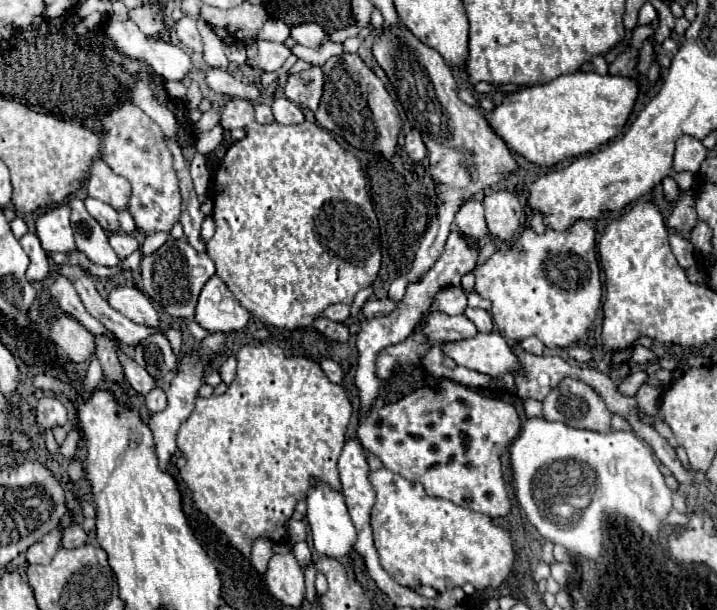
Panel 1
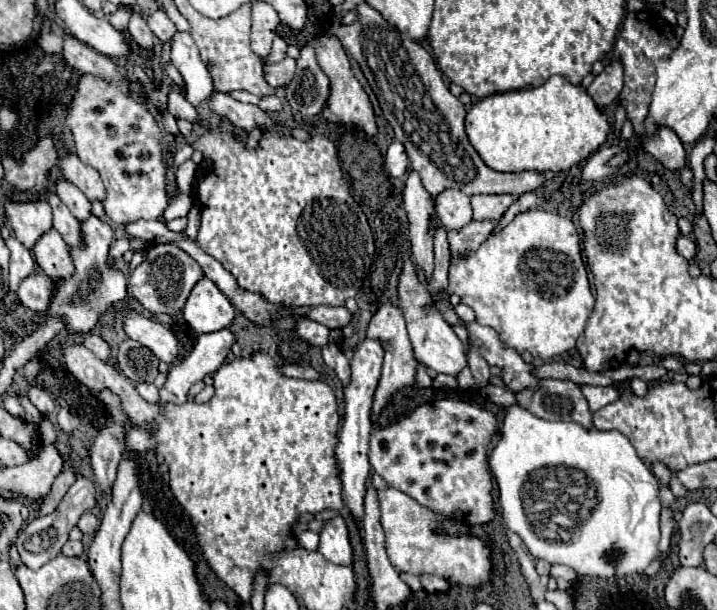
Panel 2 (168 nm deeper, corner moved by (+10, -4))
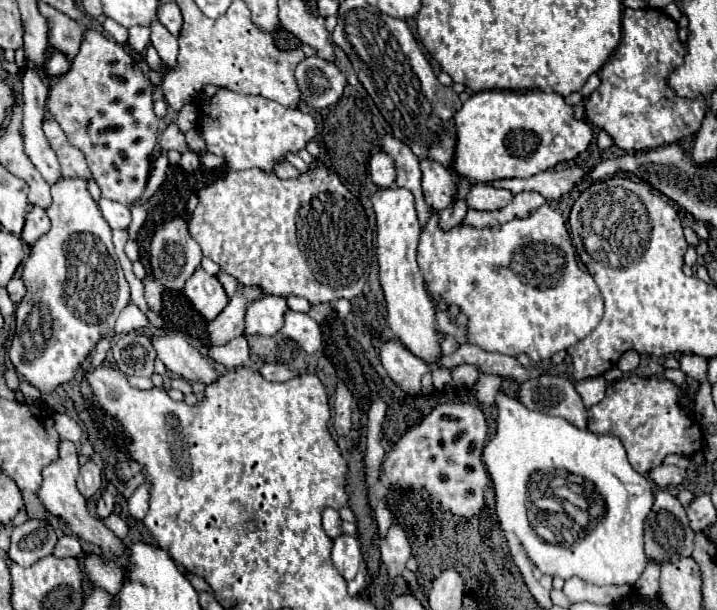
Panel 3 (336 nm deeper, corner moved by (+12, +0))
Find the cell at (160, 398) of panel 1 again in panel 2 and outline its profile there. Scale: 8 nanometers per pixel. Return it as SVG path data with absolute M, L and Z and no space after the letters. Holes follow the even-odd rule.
M138 383L136 385L136 391L148 401L148 403L156 403L160 397L158 397L158 389L154 383Z

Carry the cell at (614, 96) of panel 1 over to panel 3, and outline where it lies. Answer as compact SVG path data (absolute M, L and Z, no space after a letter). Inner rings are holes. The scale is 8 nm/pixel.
M480 91L474 93L454 117L458 127L458 145L454 157L454 169L462 177L458 185L456 205L442 209L440 227L456 227L466 215L466 193L474 183L486 183L494 179L532 177L540 171L552 169L564 159L570 161L584 153L594 139L588 121L574 117L574 107L564 101L560 93L532 91Z

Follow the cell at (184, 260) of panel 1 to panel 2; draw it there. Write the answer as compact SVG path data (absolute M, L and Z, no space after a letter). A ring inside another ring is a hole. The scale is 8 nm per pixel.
M156 245L146 253L146 259L132 271L130 275L130 293L132 297L150 313L168 313L172 317L176 317L192 287L204 277L200 265L180 247L176 245Z

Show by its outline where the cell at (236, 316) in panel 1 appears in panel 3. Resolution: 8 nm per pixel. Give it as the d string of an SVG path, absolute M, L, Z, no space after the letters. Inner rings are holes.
M202 267L194 271L194 275L186 281L184 295L190 299L194 309L210 323L224 311L228 305L228 297L214 275L208 275Z

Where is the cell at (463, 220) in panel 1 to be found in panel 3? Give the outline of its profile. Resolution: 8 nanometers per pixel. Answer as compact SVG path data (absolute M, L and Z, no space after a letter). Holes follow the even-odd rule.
M428 159L420 161L420 169L426 203L436 211L452 207L452 195L456 195L456 179L452 173L440 163Z

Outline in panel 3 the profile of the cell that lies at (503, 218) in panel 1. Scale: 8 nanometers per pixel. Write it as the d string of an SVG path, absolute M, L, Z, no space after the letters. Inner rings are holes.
M490 185L470 187L468 191L468 207L478 211L496 211L506 207L512 201L512 193L506 189L496 189Z

